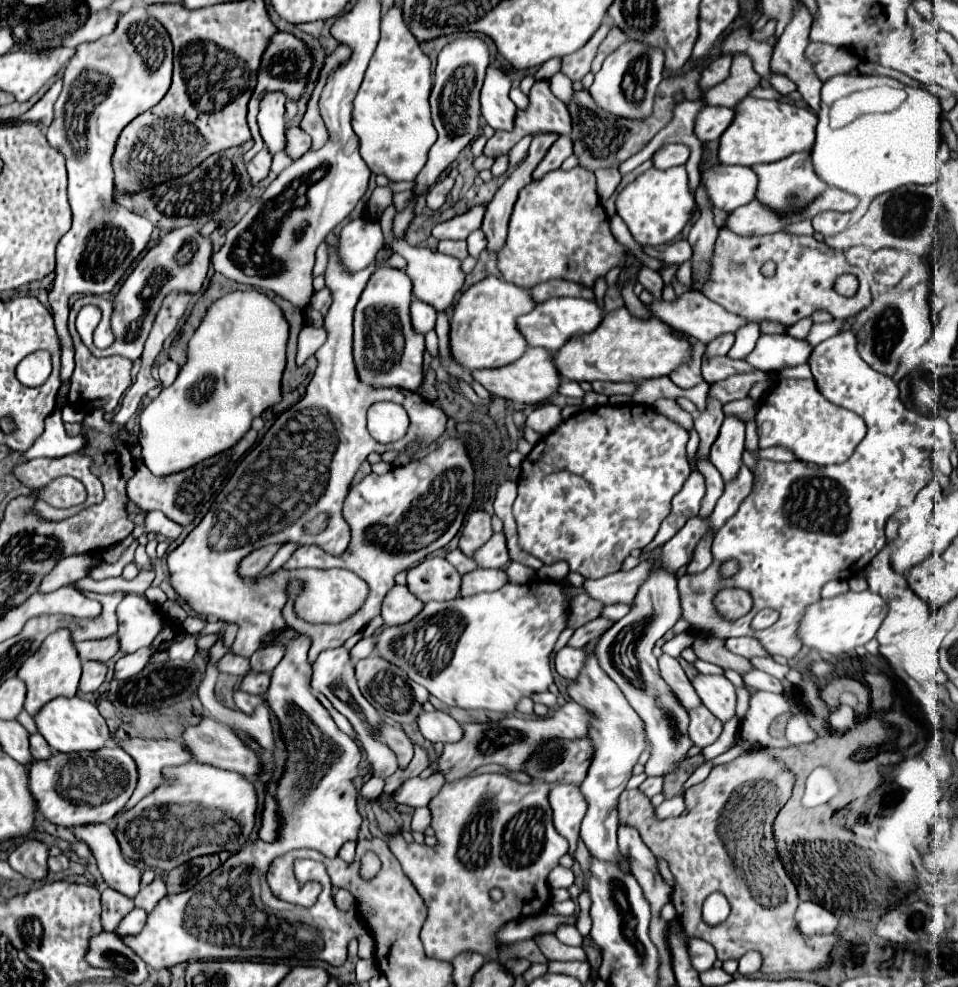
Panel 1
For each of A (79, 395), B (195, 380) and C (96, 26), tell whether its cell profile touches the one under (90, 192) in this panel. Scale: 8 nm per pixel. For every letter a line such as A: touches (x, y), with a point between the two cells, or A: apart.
A: touches (73, 354)
B: apart
C: touches (101, 36)

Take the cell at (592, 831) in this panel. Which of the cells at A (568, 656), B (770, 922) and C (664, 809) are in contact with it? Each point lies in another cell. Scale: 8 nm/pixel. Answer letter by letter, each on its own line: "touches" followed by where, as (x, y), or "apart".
A: touches (581, 668)
B: touches (617, 804)
C: apart

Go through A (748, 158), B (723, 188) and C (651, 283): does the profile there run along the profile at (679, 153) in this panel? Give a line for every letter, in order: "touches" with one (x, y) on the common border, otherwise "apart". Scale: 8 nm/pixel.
A: apart
B: apart
C: apart

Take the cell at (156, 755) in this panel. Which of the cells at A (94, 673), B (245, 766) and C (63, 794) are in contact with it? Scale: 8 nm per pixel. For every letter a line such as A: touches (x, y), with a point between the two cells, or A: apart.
A: apart
B: touches (187, 749)
C: touches (136, 768)

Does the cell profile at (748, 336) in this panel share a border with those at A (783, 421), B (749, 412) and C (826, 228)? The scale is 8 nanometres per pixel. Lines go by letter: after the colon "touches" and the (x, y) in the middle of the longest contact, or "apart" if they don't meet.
A: apart
B: apart
C: apart

